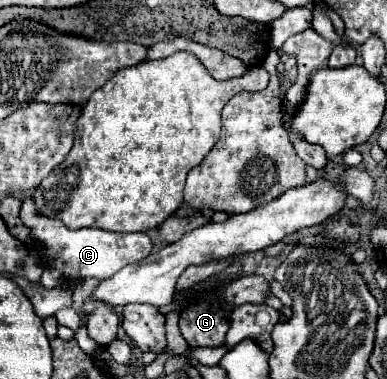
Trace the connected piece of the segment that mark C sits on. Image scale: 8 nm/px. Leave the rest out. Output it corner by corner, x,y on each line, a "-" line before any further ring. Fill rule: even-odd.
26,198
22,202
20,220
24,226
30,228
30,236
42,244
46,266
48,266
48,262
56,264
66,282
80,282
88,276
98,278
98,280
108,280
118,270
122,270
126,264
138,262
138,260
146,258
146,254
152,252
152,240
148,238
148,234
142,234
142,232
118,234
118,232
108,232
102,228
70,230
64,226
64,222
38,214
36,202
32,198

